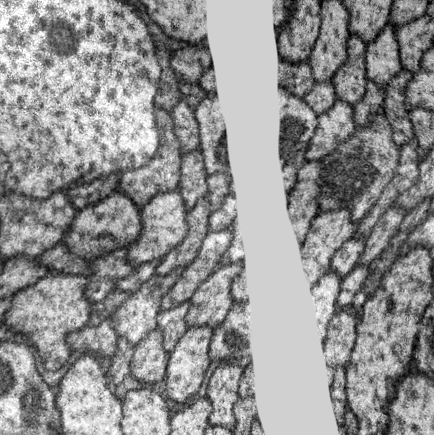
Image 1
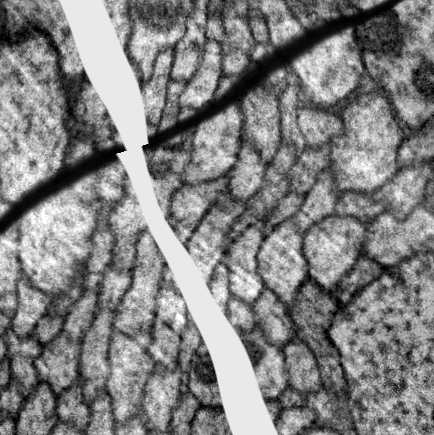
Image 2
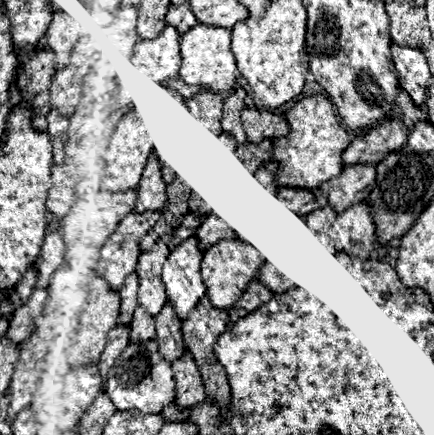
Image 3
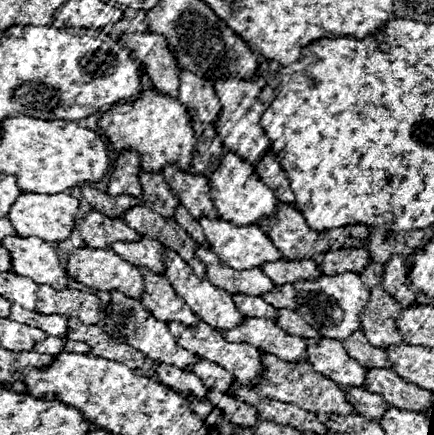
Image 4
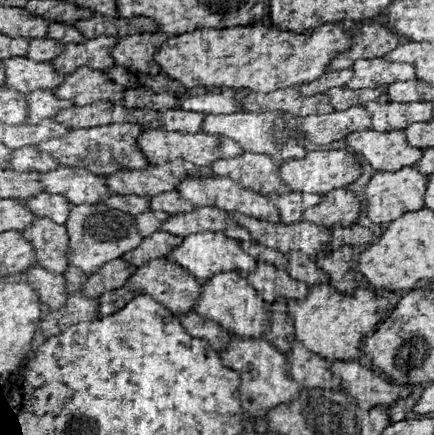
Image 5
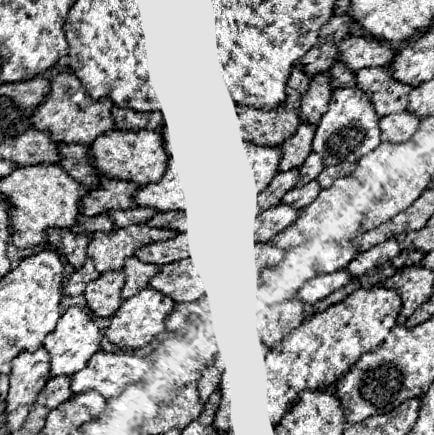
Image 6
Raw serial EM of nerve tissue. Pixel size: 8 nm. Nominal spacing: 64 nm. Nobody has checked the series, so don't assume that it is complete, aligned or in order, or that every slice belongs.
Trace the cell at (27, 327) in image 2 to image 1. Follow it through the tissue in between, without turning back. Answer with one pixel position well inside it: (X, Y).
(433, 231)

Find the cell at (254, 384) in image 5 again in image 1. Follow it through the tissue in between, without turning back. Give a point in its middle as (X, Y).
(28, 225)

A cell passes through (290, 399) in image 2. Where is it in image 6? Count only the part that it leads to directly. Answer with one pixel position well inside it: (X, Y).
(342, 76)

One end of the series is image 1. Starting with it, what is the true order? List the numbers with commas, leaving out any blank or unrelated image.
1, 6, 5, 4, 3, 2

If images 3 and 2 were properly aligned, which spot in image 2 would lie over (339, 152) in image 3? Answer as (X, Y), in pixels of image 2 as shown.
(396, 149)

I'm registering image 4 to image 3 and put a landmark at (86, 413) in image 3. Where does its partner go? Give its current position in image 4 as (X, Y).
(360, 360)

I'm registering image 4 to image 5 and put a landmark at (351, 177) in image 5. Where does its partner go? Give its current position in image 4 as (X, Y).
(75, 250)

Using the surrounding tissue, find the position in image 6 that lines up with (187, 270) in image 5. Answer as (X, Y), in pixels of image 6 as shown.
(262, 145)

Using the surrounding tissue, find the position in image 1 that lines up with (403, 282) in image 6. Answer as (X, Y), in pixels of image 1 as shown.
(424, 232)

